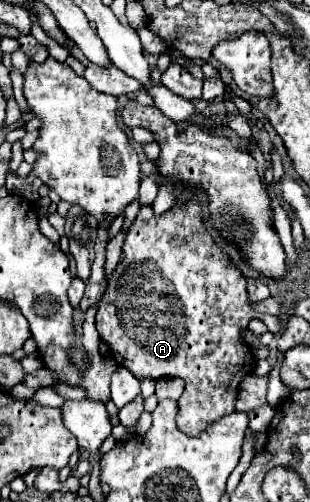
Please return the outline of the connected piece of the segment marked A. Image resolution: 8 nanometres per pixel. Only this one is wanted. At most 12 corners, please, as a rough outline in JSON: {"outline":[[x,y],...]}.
{"outline":[[198,191],[140,207],[96,329],[134,377],[180,377],[178,429],[256,367],[246,279]]}

